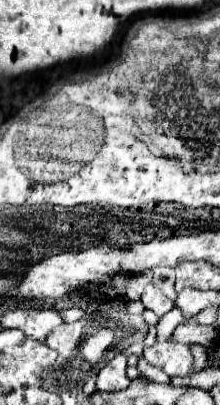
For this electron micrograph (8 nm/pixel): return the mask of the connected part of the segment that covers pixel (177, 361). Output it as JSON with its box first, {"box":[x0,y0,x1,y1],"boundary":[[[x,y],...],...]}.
{"box":[145,341,193,377],"boundary":[[[173,341],[155,343],[153,347],[145,349],[145,361],[151,365],[161,367],[167,375],[187,377],[193,371],[193,357],[189,345],[179,345]]]}

